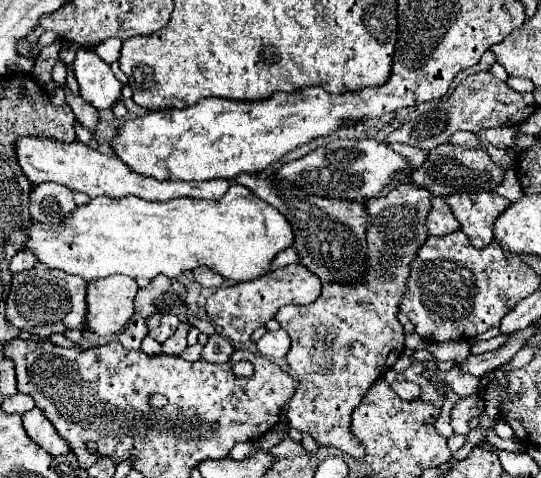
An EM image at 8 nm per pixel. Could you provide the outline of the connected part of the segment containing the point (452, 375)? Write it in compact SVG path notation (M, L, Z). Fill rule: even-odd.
M457 368L439 370L437 378L441 378L443 382L447 382L461 398L477 394L477 390L479 390L479 378L471 376L471 374L461 374Z

